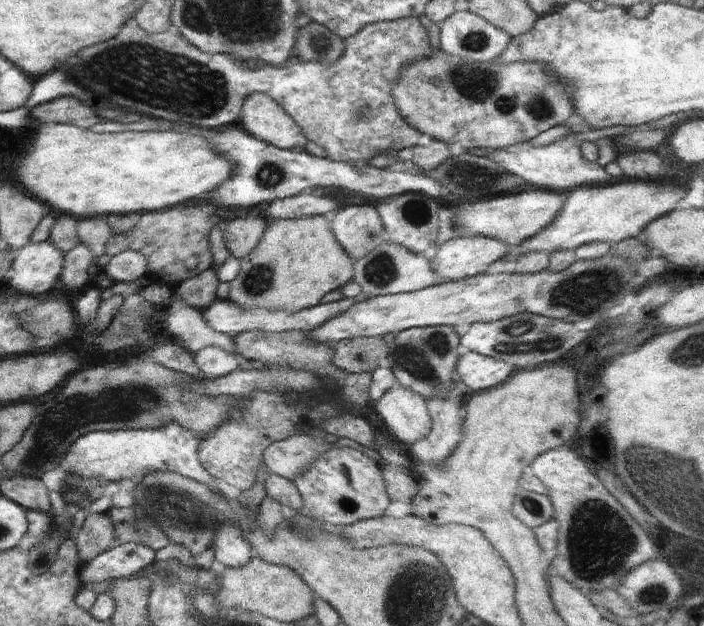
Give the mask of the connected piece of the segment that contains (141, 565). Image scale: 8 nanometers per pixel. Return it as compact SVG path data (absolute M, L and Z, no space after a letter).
M134 543L113 545L80 567L81 584L136 577L155 561L155 551L150 547Z

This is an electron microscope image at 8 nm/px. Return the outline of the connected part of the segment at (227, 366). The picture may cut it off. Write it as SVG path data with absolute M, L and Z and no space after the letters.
M204 347L191 354L196 366L205 377L218 378L229 375L238 368L238 357L220 347Z

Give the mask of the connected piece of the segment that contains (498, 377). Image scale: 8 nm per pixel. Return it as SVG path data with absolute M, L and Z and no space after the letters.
M474 351L460 355L453 368L455 378L474 393L501 385L516 371L513 364Z

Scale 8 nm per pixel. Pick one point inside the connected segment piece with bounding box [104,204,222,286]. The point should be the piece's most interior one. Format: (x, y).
(166, 238)

